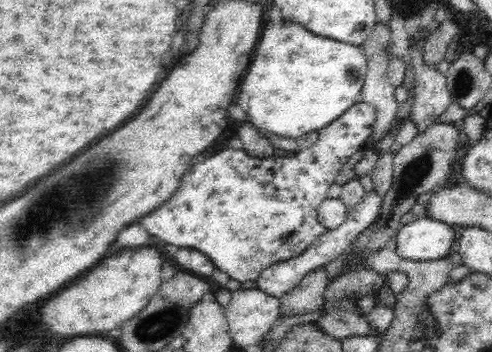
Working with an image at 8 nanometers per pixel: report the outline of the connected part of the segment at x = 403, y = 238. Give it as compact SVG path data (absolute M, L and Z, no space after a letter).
M429 216L427 218L414 218L412 222L402 225L396 232L393 238L394 250L397 257L401 257L404 260L417 262L437 260L437 258L443 258L443 256L447 256L450 253L455 240L453 233L454 231L447 224L436 221Z

